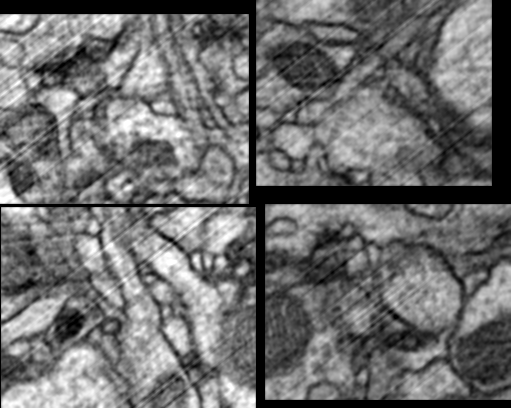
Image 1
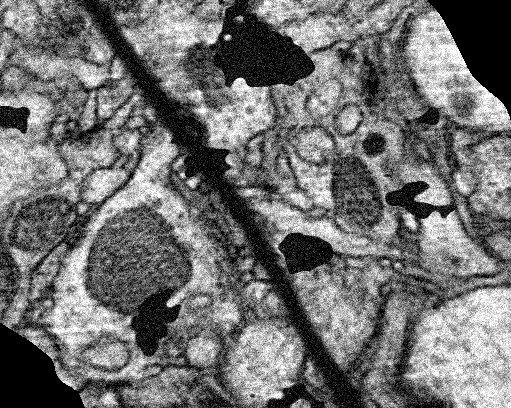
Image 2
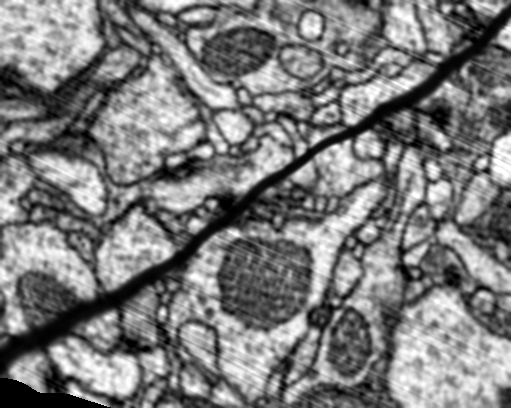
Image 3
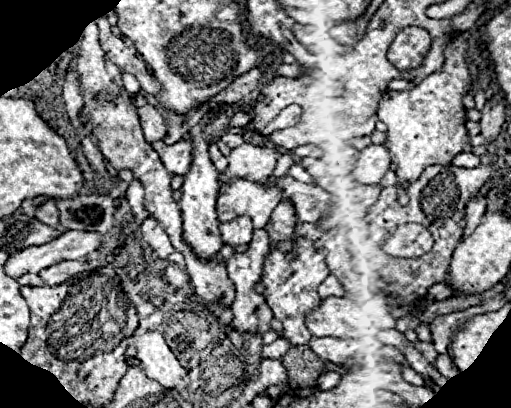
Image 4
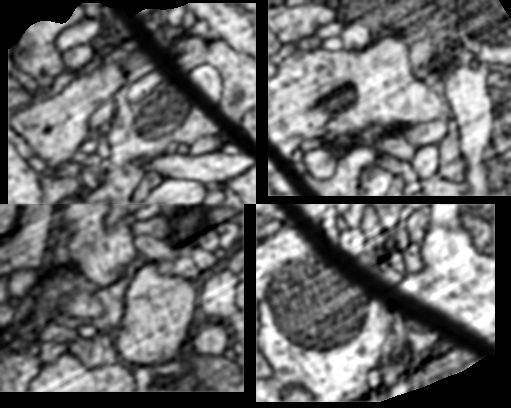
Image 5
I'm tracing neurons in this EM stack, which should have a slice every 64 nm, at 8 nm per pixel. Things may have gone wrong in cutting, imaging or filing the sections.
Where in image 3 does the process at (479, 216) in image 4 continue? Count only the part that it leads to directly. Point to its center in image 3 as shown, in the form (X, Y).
(202, 16)

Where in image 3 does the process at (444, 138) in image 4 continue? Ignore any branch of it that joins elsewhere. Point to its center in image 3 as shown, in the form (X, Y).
(144, 121)

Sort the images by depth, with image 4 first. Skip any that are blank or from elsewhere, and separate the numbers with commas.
4, 1, 3, 2, 5

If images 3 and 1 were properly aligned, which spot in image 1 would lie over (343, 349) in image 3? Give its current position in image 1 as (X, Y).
(175, 404)

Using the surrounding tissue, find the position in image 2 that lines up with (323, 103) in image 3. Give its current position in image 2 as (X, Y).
(263, 150)

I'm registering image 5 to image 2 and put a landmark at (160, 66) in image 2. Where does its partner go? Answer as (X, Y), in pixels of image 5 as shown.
(371, 110)

